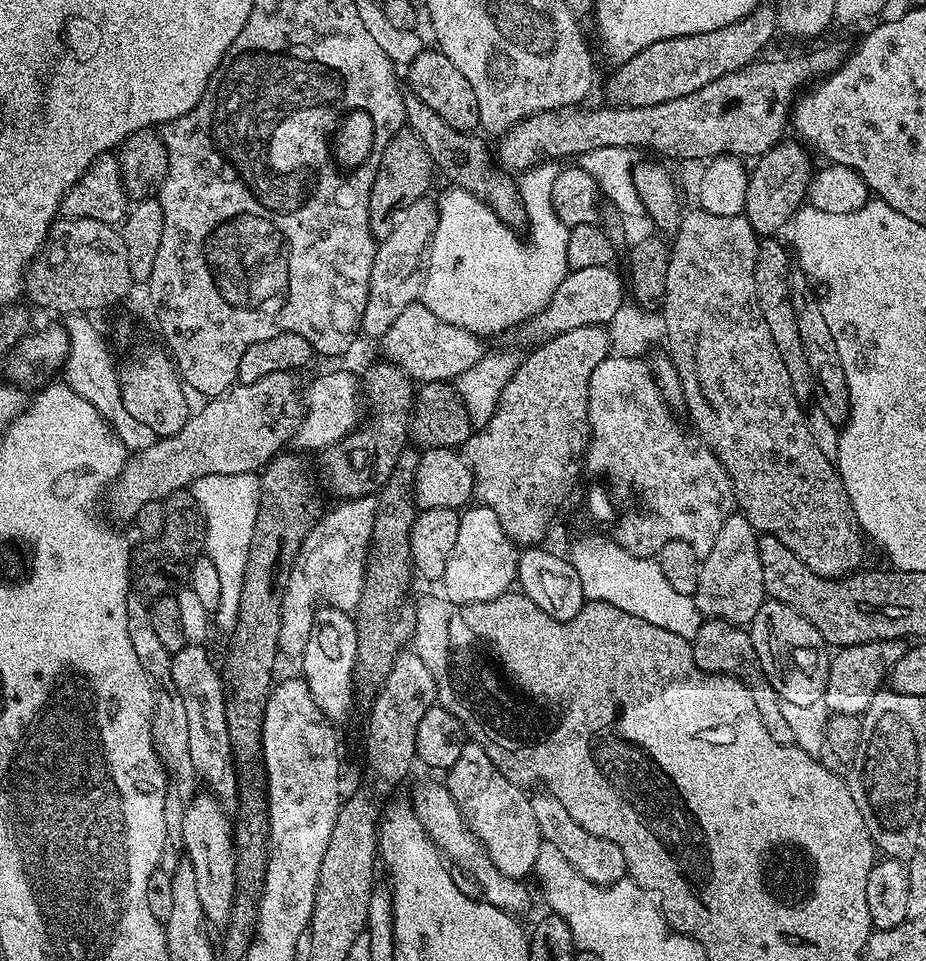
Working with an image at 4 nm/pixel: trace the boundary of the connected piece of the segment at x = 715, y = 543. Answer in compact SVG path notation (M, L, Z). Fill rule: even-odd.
M725 515L719 521L707 545L708 553L703 553L694 599L701 617L725 620L728 624L737 626L748 626L751 625L754 614L758 614L758 610L764 604L766 593L762 582L758 533L747 516L735 515Z

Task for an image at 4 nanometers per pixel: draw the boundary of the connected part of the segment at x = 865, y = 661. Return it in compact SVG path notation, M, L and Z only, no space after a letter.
M898 639L871 640L839 649L828 661L828 684L824 688L823 707L828 707L827 711L832 714L863 714L874 694L885 683L890 669L898 662L898 658L902 658L902 654L906 654L908 647L903 639Z

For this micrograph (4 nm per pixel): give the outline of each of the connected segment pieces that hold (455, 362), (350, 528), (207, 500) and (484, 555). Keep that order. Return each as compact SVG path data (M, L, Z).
M420 300L404 307L398 318L381 336L380 344L385 354L383 357L399 365L409 379L420 384L430 381L453 381L477 364L484 352L481 346L483 343L475 332L446 323Z
M367 494L356 499L345 499L337 504L338 506L333 512L325 511L316 521L316 525L312 527L310 533L312 568L293 567L281 598L281 632L278 648L283 655L285 652L292 658L299 657L300 653L304 651L306 642L313 630L312 620L316 617L318 602L323 602L334 608L352 610L355 609L358 598L362 594L364 572L368 568L370 549L374 544L372 531L374 530L374 514L376 513L376 496Z
M256 472L197 476L190 484L190 491L202 517L204 544L208 547L206 556L212 560L220 583L220 596L218 607L214 610L214 620L215 623L217 620L224 630L231 630L237 620L246 554L250 546L250 534L254 534L254 518L258 514L260 477Z
M479 506L465 507L460 512L454 554L450 554L450 562L446 562L442 581L443 599L455 604L480 604L484 600L493 600L513 587L517 563L518 552L514 542L502 530L494 510Z

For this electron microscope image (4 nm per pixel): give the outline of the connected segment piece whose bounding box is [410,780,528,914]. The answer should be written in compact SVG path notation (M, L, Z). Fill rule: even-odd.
M428 780L425 784L418 785L412 792L410 803L420 822L420 827L423 828L425 836L431 840L435 848L440 849L445 857L452 856L455 852L464 852L465 858L468 859L469 874L480 876L481 894L479 893L479 895L482 897L483 903L492 904L495 908L500 908L509 914L521 914L520 912L527 910L527 883L524 880L515 880L502 874L502 870L498 870L498 866L494 866L490 854L484 849L483 842L472 833L471 828L465 822L464 815L458 802L454 802L447 783L435 784L434 781Z

